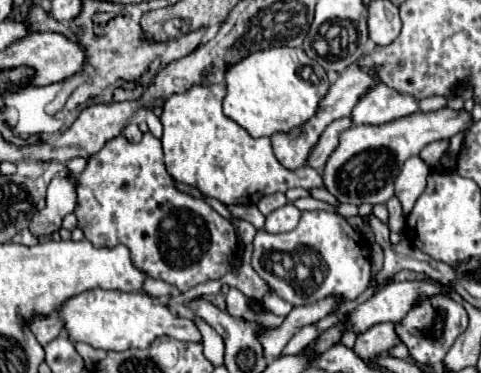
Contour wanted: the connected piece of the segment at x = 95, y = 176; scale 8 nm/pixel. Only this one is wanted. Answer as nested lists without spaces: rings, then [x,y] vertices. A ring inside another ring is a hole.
[[[144,133],[142,141],[140,143],[130,143],[126,141],[126,137],[114,137],[114,141],[108,141],[94,157],[88,159],[88,165],[86,169],[80,173],[80,177],[76,179],[76,209],[74,209],[74,215],[78,219],[78,229],[82,229],[84,237],[94,245],[94,247],[116,247],[116,245],[126,245],[130,249],[130,255],[132,255],[132,265],[142,271],[144,275],[152,277],[152,279],[162,279],[174,287],[178,287],[178,291],[188,291],[190,287],[196,287],[200,283],[206,283],[206,281],[212,281],[212,279],[222,279],[230,269],[232,269],[232,261],[236,257],[236,249],[238,249],[238,239],[236,239],[236,231],[234,231],[234,225],[224,219],[222,215],[218,215],[204,199],[196,199],[192,195],[186,195],[182,191],[178,191],[174,185],[172,185],[172,177],[166,173],[166,167],[164,167],[164,157],[162,157],[162,145],[160,141],[152,135],[152,133]]]

